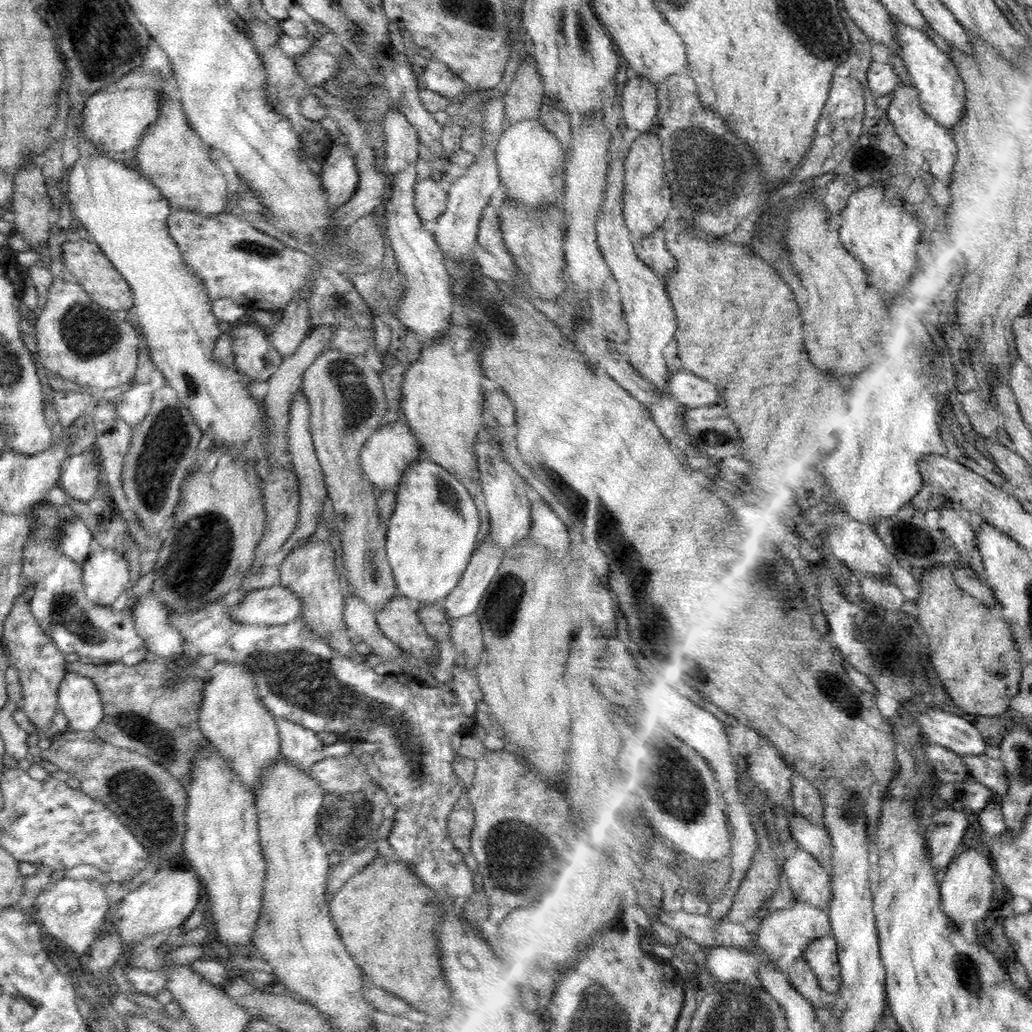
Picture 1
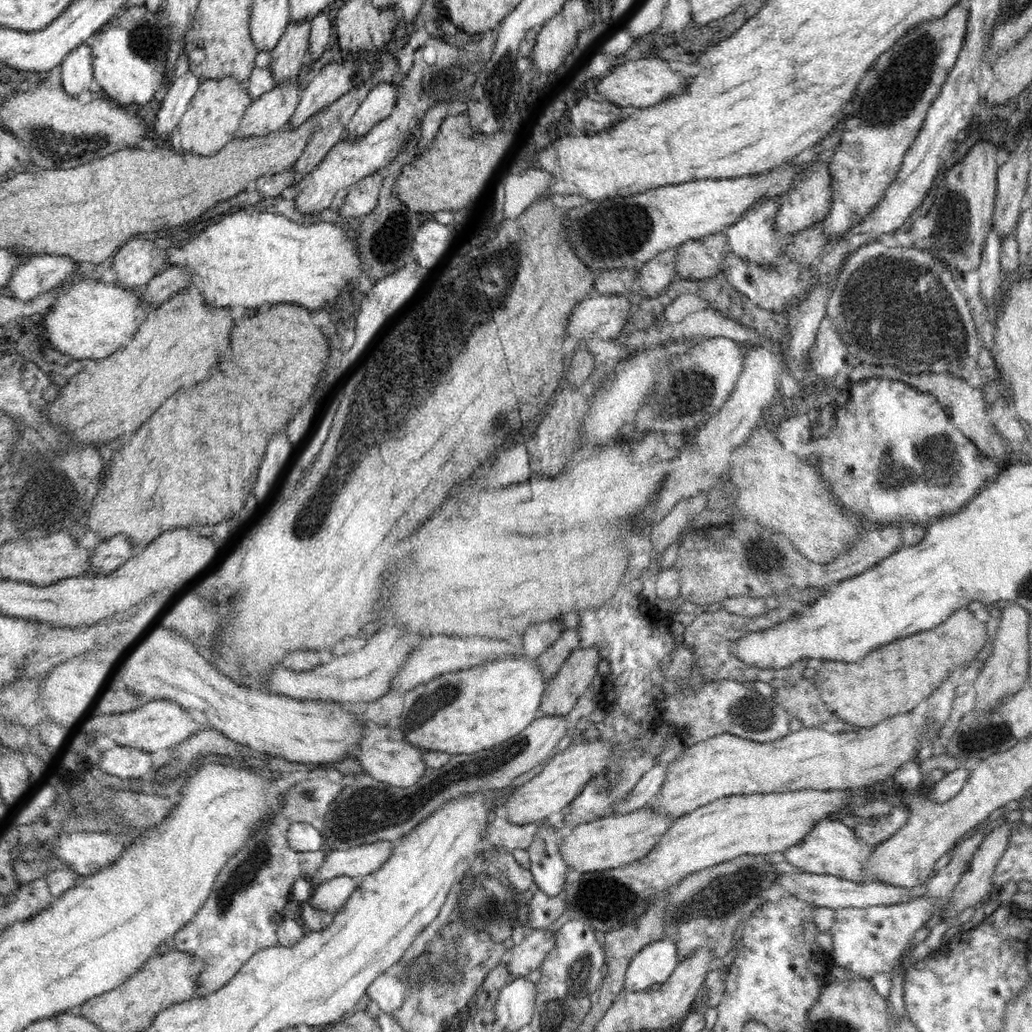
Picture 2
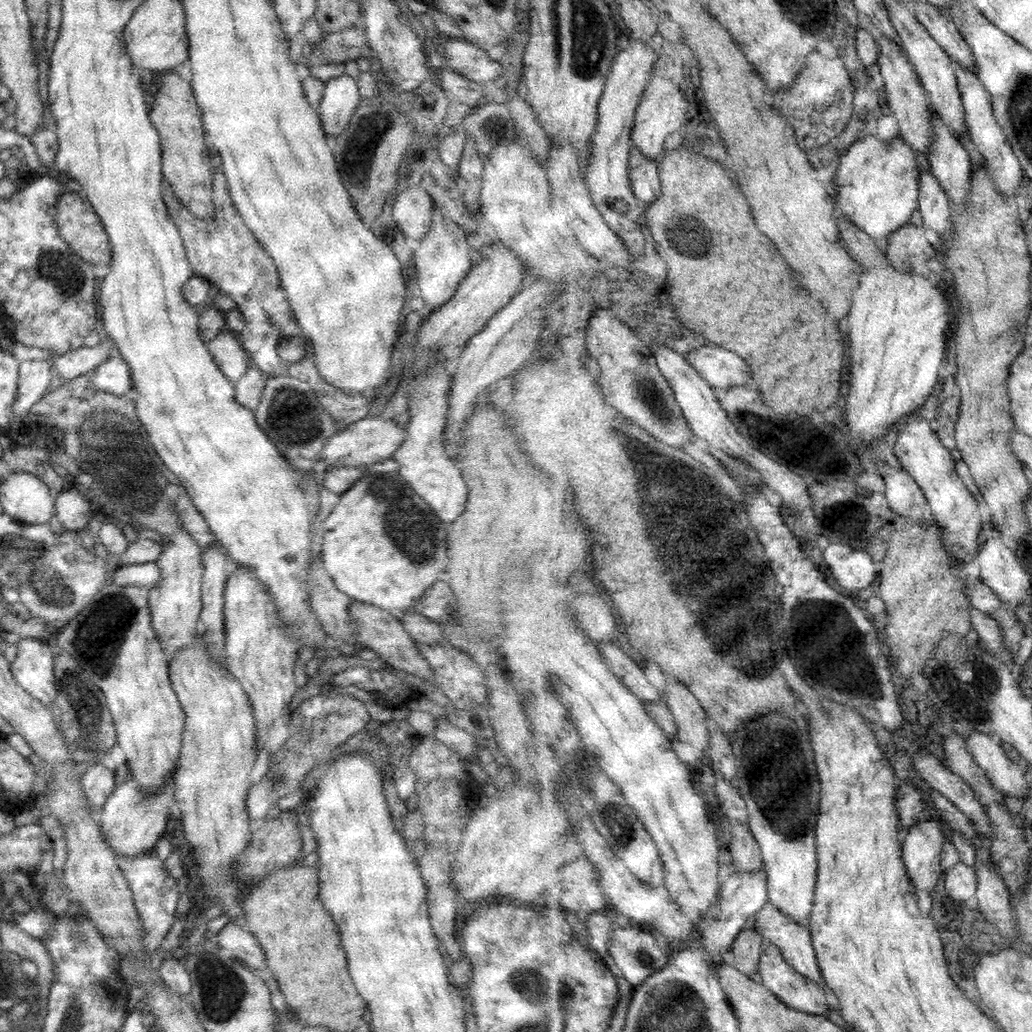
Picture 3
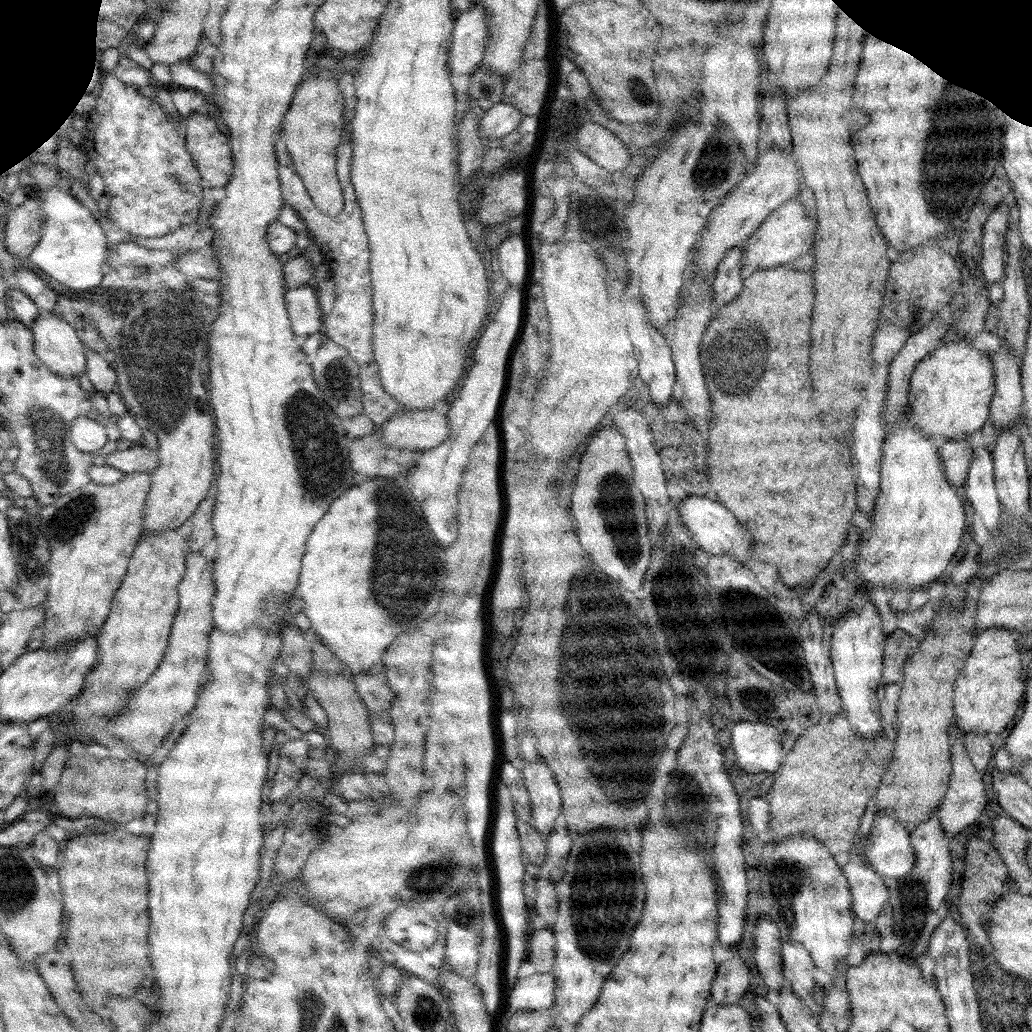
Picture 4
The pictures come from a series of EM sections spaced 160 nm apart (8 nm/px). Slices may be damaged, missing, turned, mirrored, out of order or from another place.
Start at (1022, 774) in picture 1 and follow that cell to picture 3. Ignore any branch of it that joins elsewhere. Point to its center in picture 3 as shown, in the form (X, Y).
(961, 883)

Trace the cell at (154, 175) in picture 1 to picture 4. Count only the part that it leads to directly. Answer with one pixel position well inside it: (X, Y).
(311, 130)

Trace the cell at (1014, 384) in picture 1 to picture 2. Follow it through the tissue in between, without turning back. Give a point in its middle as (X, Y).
(271, 110)

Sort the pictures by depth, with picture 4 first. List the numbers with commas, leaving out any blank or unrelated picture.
4, 3, 2, 1

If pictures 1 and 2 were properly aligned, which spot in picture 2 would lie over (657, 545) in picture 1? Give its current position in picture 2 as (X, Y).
(406, 458)

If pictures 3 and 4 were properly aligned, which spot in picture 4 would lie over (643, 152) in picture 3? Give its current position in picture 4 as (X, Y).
(727, 277)

